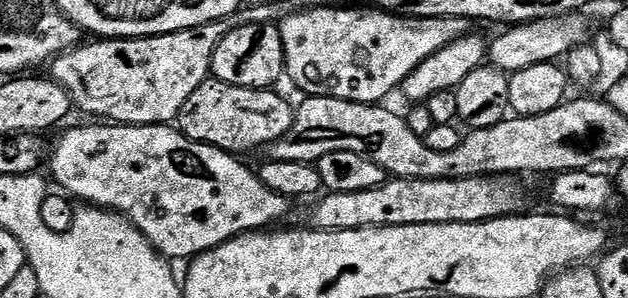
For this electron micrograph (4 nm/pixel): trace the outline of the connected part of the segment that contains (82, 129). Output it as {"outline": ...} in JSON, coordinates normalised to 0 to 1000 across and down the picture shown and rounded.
{"outline":[[[148,413],[154,419],[129,419],[124,433],[110,433],[91,473],[91,490],[83,490],[81,523],[75,540],[75,567],[84,577],[81,607],[86,624],[99,651],[108,654],[111,664],[121,668],[124,678],[134,681],[142,695],[158,701],[177,701],[183,715],[201,728],[210,755],[226,782],[236,809],[239,809],[250,846],[264,869],[277,869],[275,862],[295,862],[293,869],[306,869],[320,849],[336,842],[342,829],[349,829],[355,815],[361,815],[371,795],[382,795],[387,782],[408,782],[411,775],[427,772],[439,742],[447,742],[460,715],[462,664],[444,654],[438,641],[432,641],[432,628],[425,628],[417,614],[414,591],[408,577],[403,581],[389,554],[389,537],[379,534],[373,517],[360,513],[357,500],[331,487],[330,480],[317,480],[306,473],[287,433],[274,416],[268,419],[188,419],[185,413]]]}

